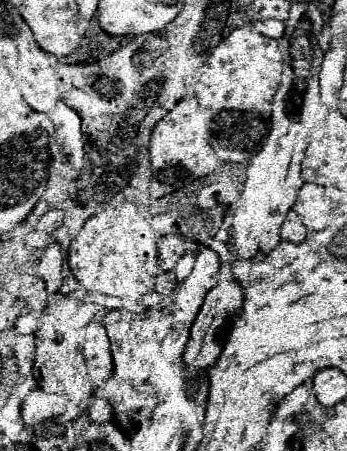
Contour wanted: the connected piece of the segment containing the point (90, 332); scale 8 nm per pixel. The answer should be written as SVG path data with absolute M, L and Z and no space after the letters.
M93 320L85 326L83 340L81 340L81 352L85 356L87 374L91 376L93 384L101 384L111 370L111 358L109 358L109 338L105 336L103 326Z

